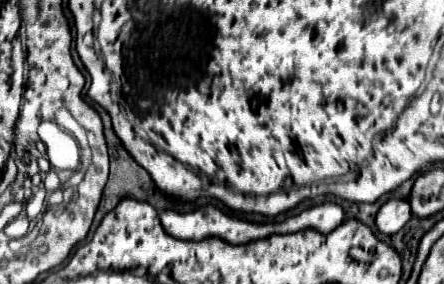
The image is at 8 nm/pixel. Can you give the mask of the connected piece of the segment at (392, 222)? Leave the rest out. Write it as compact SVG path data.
M391 198L391 200L387 200L387 202L381 206L381 210L377 212L375 222L377 222L379 232L383 232L383 234L395 234L395 232L399 232L411 218L413 218L413 214L411 214L411 204L409 204L409 200L407 200L407 198L405 198L405 200Z

